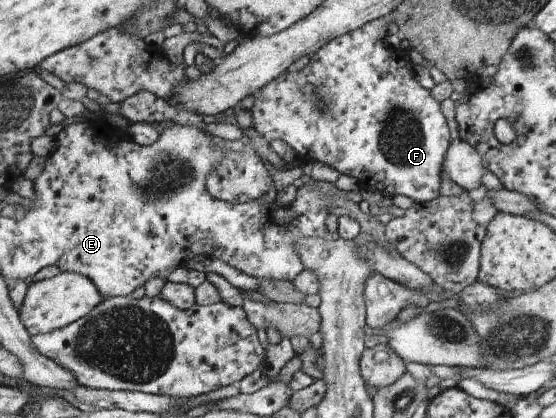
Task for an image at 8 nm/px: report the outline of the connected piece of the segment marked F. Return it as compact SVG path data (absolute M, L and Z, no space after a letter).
M385 18L376 19L375 21L369 22L364 28L359 28L357 31L329 42L327 46L321 48L320 52L312 56L307 67L299 72L287 72L285 76L279 80L276 79L266 88L263 88L256 96L258 100L252 111L254 118L254 124L252 126L266 143L280 139L295 150L299 160L303 162L318 161L332 167L341 175L355 177L358 179L361 188L379 191L387 199L404 195L405 197L411 198L414 203L429 203L430 201L436 200L443 193L445 183L441 180L442 168L444 167L445 156L448 155L448 149L452 144L451 134L449 134L449 124L447 124L447 118L443 114L441 101L433 97L429 89L423 88L415 80L415 65L410 60L409 52L402 48L395 50L385 44L385 36L389 35L387 32L387 23Z

